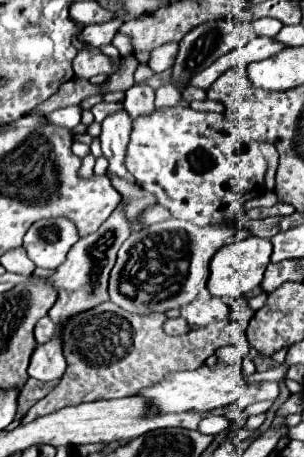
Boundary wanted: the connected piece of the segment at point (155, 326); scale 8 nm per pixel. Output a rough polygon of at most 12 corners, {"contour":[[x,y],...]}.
{"contour":[[113,302],[61,326],[67,370],[23,424],[133,396],[228,345],[217,322],[163,332]]}

